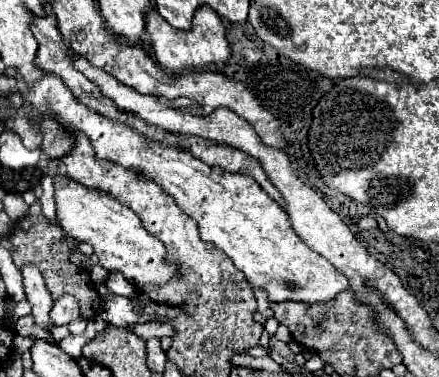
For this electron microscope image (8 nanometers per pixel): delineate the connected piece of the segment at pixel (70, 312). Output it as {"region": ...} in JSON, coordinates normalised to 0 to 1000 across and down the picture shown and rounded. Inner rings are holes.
{"region":[[[153,782],[153,788],[139,788],[134,798],[121,804],[121,820],[116,820],[116,851],[121,862],[148,862],[148,857],[162,857],[180,841],[180,804],[171,788]]]}

